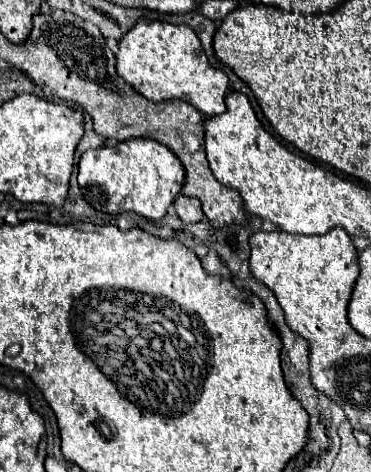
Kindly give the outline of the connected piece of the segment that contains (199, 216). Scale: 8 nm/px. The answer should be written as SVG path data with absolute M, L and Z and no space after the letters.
M178 196L174 202L176 214L184 224L196 224L204 220L204 212L200 208L200 202L196 198L186 198L186 196Z

